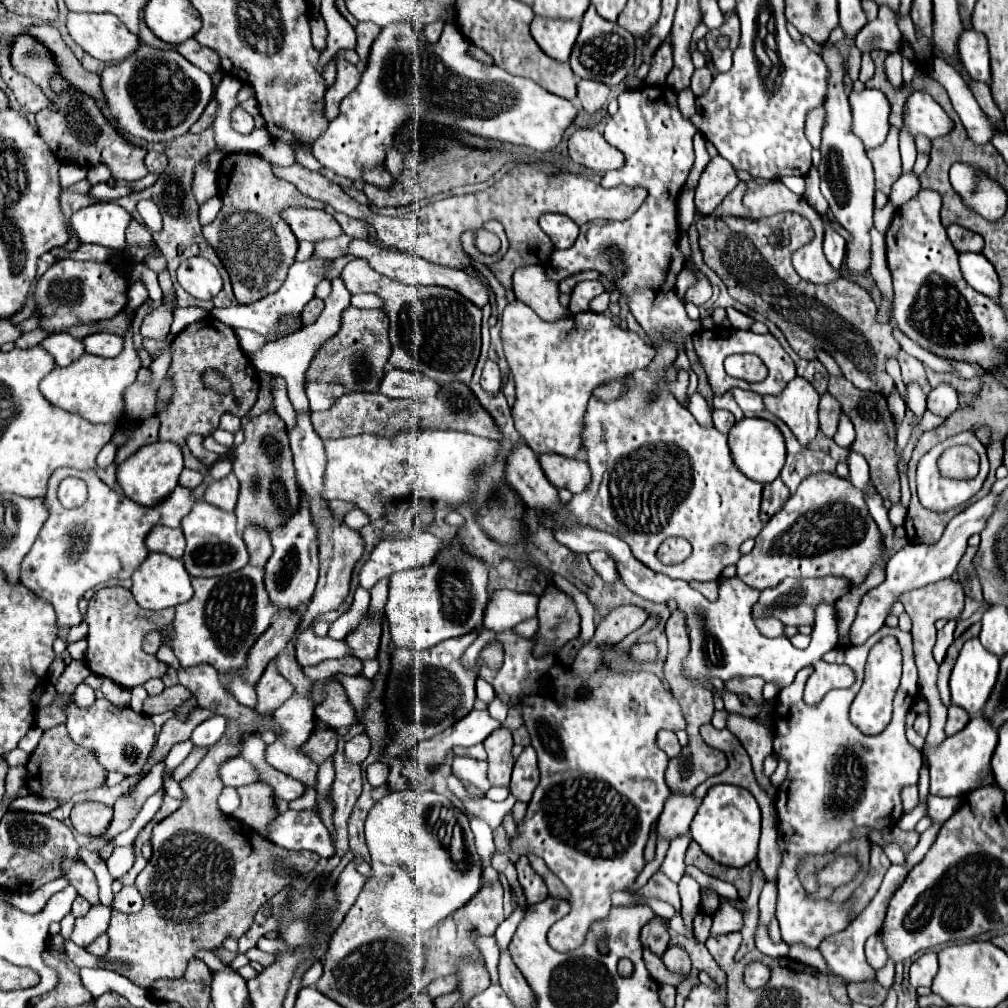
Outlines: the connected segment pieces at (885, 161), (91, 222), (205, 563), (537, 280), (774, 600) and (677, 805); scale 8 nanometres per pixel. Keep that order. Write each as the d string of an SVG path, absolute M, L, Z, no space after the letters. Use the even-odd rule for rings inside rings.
M890 128L886 142L880 144L878 148L874 148L874 150L868 150L868 158L874 164L876 190L882 190L884 194L890 194L892 184L902 174L900 150L898 150L898 130Z
M98 202L76 210L70 216L70 230L80 242L92 242L106 248L120 250L124 230L132 216L116 202Z
M198 502L192 512L182 520L182 530L186 536L186 552L182 562L190 576L194 578L210 578L210 576L224 576L232 574L248 564L248 552L244 540L236 530L236 514L224 512L208 502Z
M522 266L512 276L512 288L520 302L530 306L542 320L556 322L568 316L558 300L558 284L546 278L542 266Z
M786 578L782 584L778 584L776 588L768 588L764 592L760 592L758 602L752 608L752 618L756 620L756 626L760 628L760 632L764 636L784 636L784 626L812 626L814 624L814 608L818 602L822 600L836 600L840 596L844 596L850 590L850 584L842 578ZM770 618L778 618L782 624L778 624L776 620Z
M670 794L660 820L658 820L658 836L672 842L676 836L690 832L690 822L700 806L700 800L684 794Z

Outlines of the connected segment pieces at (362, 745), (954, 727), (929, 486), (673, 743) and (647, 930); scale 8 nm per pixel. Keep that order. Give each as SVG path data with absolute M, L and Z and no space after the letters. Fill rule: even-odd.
M358 734L358 736L354 736L346 742L346 758L350 762L360 764L370 754L370 746L372 746L370 736L368 734Z
M950 706L948 708L948 722L946 722L946 736L952 736L952 734L956 734L956 732L960 732L966 724L968 724L968 720L970 720L970 716L968 716L968 712L964 712L964 708L960 708L960 706Z
M960 432L960 434L956 434L956 436L946 438L944 442L936 444L936 446L920 460L920 464L918 464L918 478L916 478L916 480L918 480L918 498L924 508L934 510L934 512L946 512L946 510L950 510L950 508L956 508L956 506L968 502L968 500L982 488L982 482L986 480L986 474L988 474L986 448L982 446L982 442L980 442L972 432ZM954 444L968 444L968 446L972 446L974 450L978 450L978 454L980 454L980 472L978 472L976 478L972 478L972 480L954 480L954 478L944 478L944 476L940 474L940 470L938 470L938 458L942 456L942 452L944 452L946 448L950 448L950 446L954 446Z
M660 730L658 732L658 746L668 756L678 756L678 752L680 752L680 742L678 742L676 734L674 732L668 732L668 730Z
M652 918L644 928L642 928L642 934L640 934L640 940L646 948L650 948L652 952L656 952L658 956L662 956L668 948L668 942L670 942L670 934L668 934L668 920L666 918Z

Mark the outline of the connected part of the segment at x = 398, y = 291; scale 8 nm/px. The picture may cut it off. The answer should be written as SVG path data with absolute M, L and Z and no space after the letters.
M352 260L340 276L350 292L374 292L384 300L384 312L390 318L390 364L400 370L418 370L440 384L470 384L480 356L482 310L458 292L440 286L412 286L380 276L368 260Z

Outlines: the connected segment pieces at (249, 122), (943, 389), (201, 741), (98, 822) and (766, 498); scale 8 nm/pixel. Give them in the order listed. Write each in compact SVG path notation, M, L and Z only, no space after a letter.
M236 106L236 108L232 110L232 114L230 114L230 126L232 126L232 130L236 130L236 132L248 134L248 132L254 130L254 118L252 118L244 108Z
M940 384L928 394L928 410L948 418L958 408L958 394L952 384Z
M214 716L198 724L198 728L192 732L192 742L196 746L212 746L222 738L224 730L226 730L226 718Z
M76 802L70 820L76 832L84 836L100 836L112 820L112 808L100 802Z
M776 478L770 484L764 484L764 492L762 492L762 508L760 508L760 520L766 524L780 506L784 506L784 500L788 500L788 488L784 488L784 482L780 478Z

